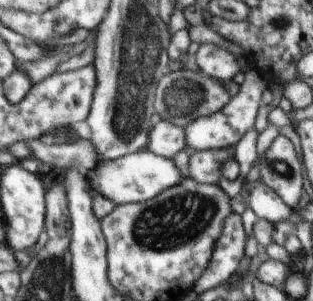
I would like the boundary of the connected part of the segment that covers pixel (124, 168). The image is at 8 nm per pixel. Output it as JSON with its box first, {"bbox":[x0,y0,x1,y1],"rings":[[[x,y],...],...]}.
{"bbox":[86,149,185,204],"rings":[[[148,149],[127,154],[117,160],[101,162],[91,172],[86,172],[95,194],[103,194],[105,198],[113,200],[115,204],[141,203],[156,198],[161,192],[177,186],[185,180],[181,171],[171,158],[154,154]]]}

